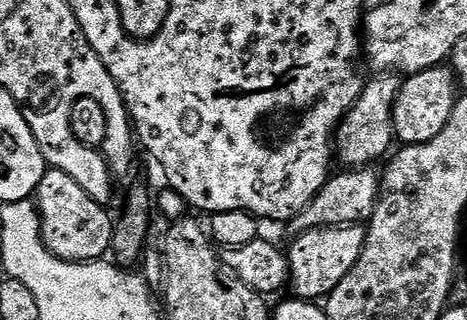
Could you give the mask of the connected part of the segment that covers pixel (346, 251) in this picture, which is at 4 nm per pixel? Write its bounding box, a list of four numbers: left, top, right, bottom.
[285,225,366,300]

